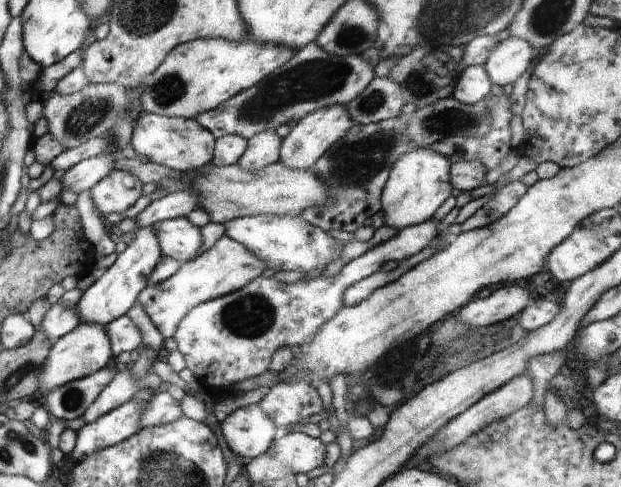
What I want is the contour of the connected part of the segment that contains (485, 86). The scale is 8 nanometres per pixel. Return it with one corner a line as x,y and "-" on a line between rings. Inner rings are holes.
471,65
465,67
463,74
460,74
451,97
460,103
472,105
486,99
493,86
483,65

